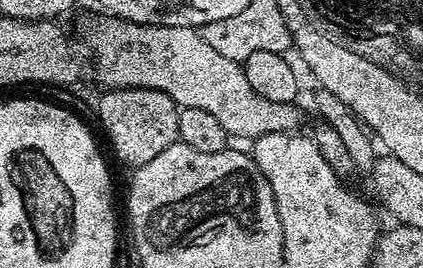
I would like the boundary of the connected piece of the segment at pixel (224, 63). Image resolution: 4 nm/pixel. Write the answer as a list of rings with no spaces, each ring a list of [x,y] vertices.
[[[99,16],[87,30],[87,46],[95,57],[95,70],[103,77],[107,90],[124,90],[125,88],[153,88],[165,92],[180,108],[201,108],[209,112],[221,123],[221,128],[232,139],[237,136],[260,138],[273,132],[286,134],[298,131],[299,110],[295,102],[278,102],[265,100],[245,80],[242,65],[227,59],[216,52],[212,46],[205,44],[202,33],[194,26],[142,26],[124,18]]]

